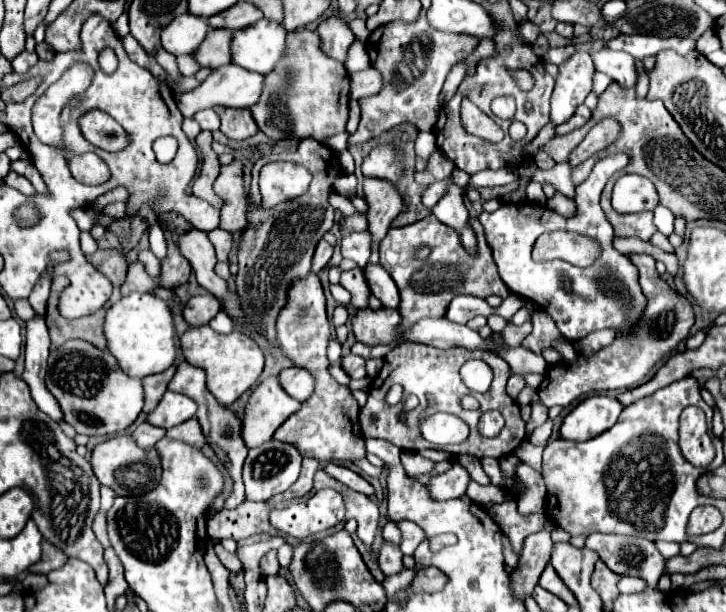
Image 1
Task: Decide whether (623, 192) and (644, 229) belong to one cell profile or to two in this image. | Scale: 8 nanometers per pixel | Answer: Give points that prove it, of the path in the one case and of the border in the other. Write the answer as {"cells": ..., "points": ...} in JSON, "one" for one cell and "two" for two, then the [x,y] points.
{"cells":"two","points":[[614,179],[615,185],[611,194],[611,204],[614,206],[614,209],[619,214],[637,214],[639,212],[645,211],[653,212]]}

